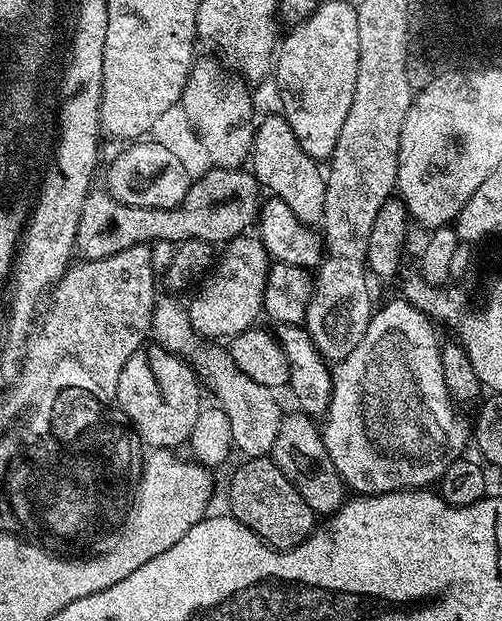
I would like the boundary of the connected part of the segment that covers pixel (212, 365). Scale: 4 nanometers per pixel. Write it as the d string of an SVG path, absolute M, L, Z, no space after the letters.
M165 294L160 295L153 307L152 326L150 328L154 341L161 347L167 349L173 355L179 355L189 359L192 367L196 370L204 385L211 388L214 396L218 399L218 405L224 409L229 421L231 422L231 434L233 447L240 455L244 457L259 457L268 455L274 446L275 437L277 437L279 426L281 425L281 417L283 409L276 398L276 391L267 386L259 385L253 378L247 377L242 371L235 366L235 362L230 358L226 349L221 349L215 346L203 346L199 339L196 329L189 320L188 309L182 304Z

